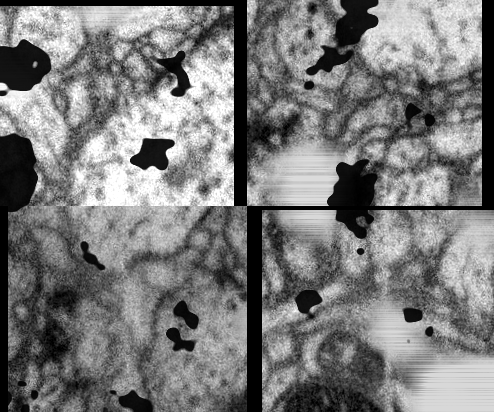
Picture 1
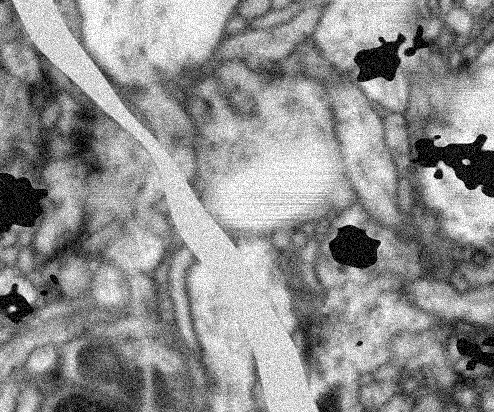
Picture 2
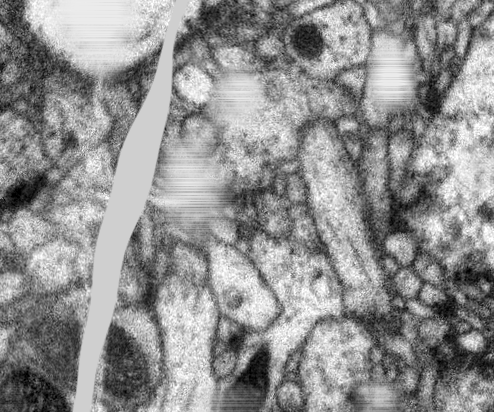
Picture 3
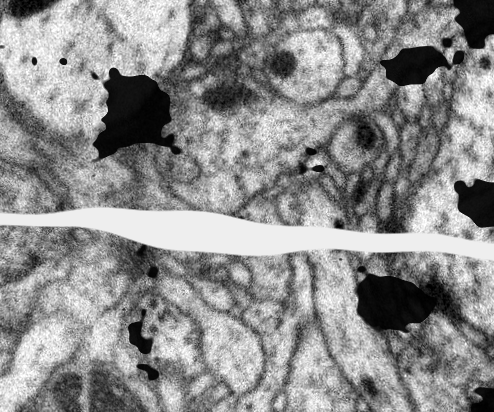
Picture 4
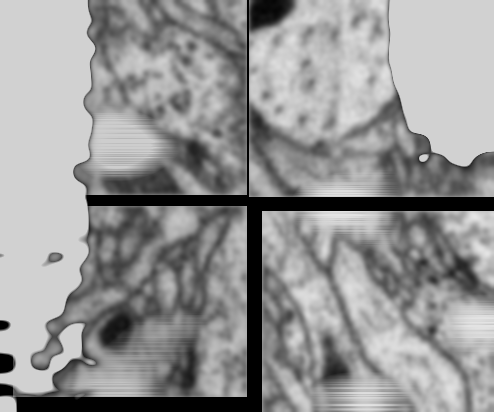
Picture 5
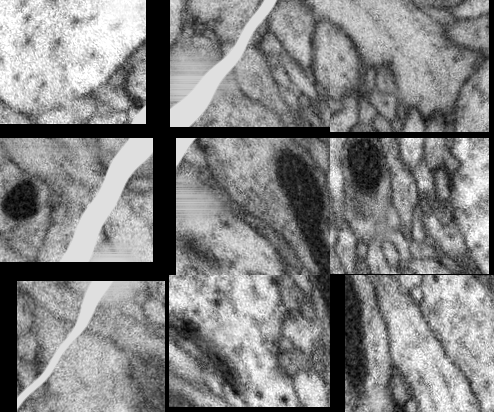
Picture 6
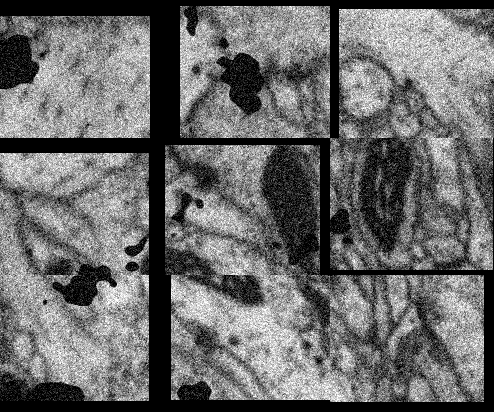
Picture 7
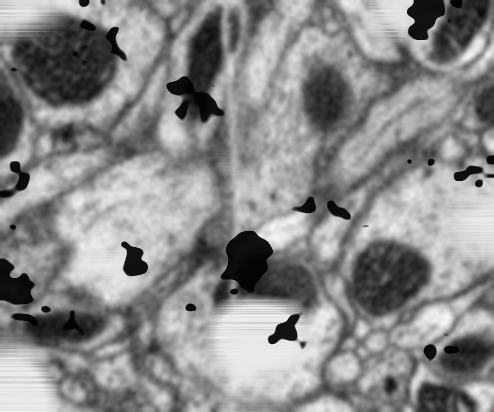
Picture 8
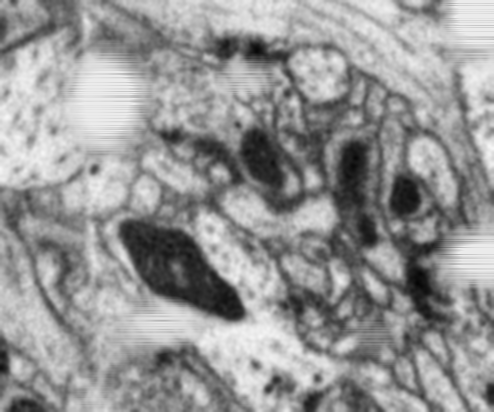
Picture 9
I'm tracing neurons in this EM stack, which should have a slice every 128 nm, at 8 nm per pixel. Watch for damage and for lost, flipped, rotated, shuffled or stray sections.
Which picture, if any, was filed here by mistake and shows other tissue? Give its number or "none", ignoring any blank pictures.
8

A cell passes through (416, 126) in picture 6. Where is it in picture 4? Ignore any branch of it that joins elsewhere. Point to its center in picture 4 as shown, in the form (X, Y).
(411, 97)

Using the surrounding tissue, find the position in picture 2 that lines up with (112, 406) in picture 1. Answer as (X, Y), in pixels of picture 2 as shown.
(128, 204)

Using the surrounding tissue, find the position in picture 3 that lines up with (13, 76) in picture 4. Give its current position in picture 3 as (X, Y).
(30, 35)

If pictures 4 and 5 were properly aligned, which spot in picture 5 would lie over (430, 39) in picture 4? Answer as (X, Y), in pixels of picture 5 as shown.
(180, 215)

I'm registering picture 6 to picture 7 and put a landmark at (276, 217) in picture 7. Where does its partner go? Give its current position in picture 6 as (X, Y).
(292, 199)

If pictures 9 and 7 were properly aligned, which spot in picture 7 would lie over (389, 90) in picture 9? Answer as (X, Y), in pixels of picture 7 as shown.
(441, 111)

